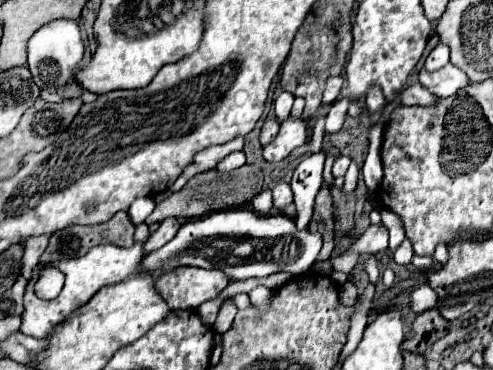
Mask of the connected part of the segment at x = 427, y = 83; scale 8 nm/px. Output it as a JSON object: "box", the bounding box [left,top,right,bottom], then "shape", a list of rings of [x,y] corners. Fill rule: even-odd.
{"box":[418,64,470,98],"shape":[[[446,64],[442,70],[436,70],[436,72],[428,72],[428,70],[422,68],[418,72],[418,82],[426,90],[430,90],[430,94],[444,98],[444,96],[454,96],[470,80],[454,64]]]}

